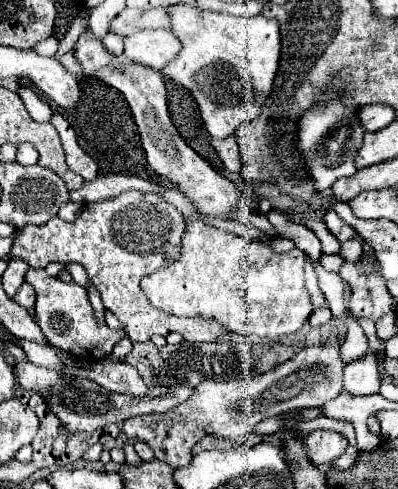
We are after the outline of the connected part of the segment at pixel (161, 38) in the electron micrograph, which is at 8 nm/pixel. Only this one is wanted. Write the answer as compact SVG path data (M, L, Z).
M141 30L125 40L123 56L149 68L165 68L181 50L179 38L169 30Z

